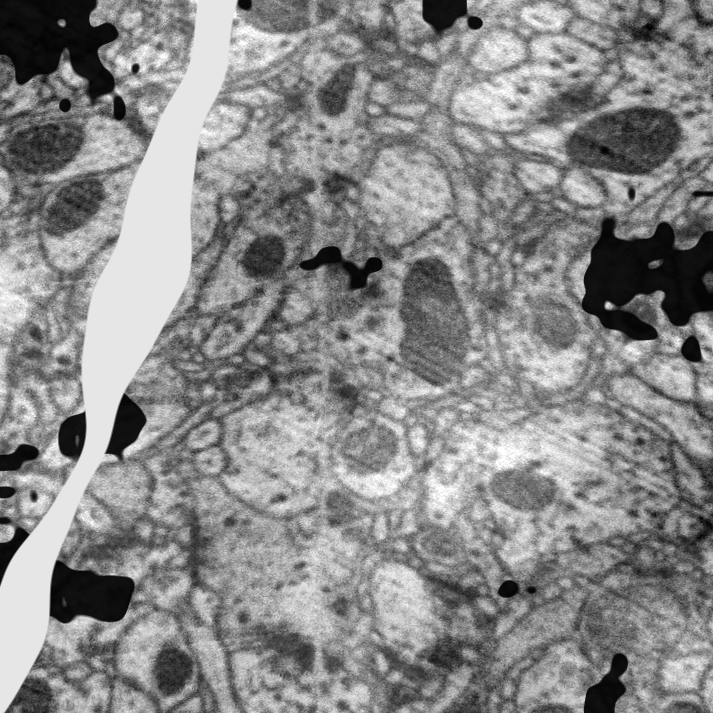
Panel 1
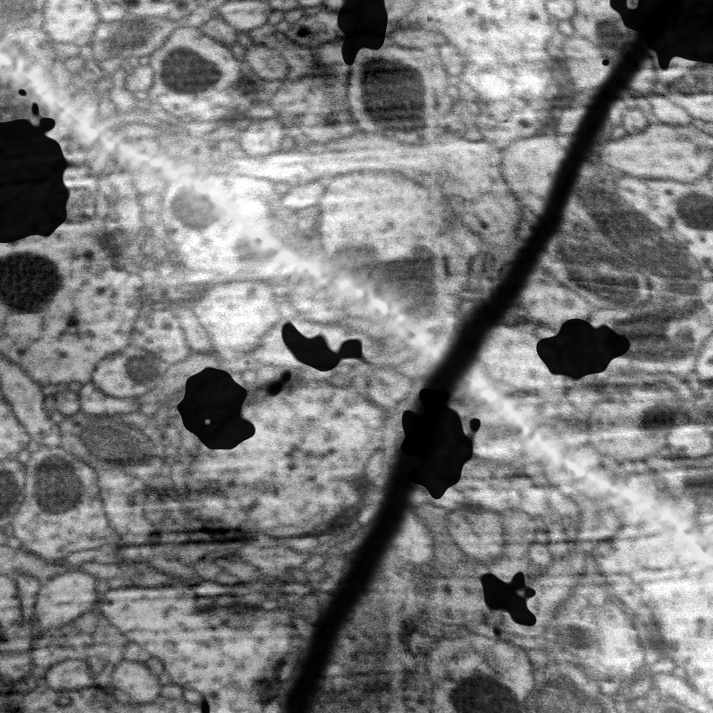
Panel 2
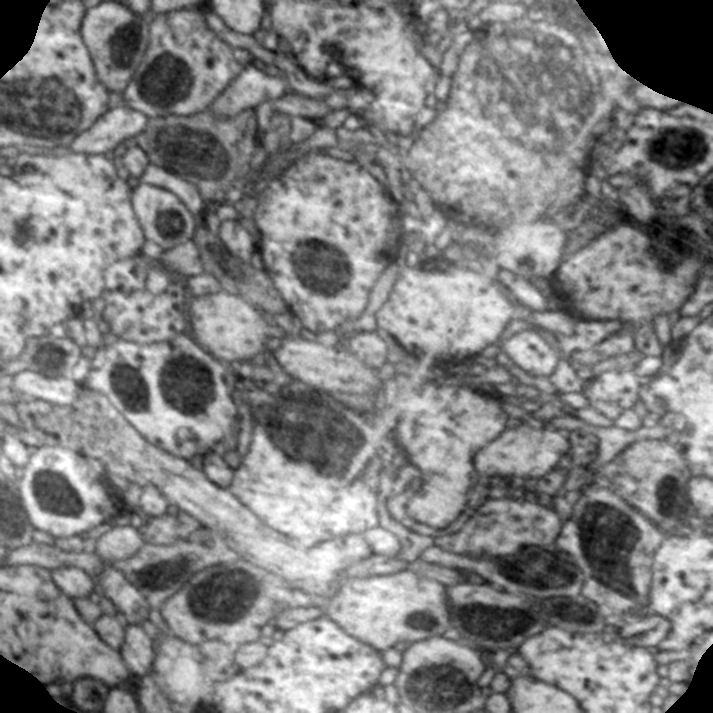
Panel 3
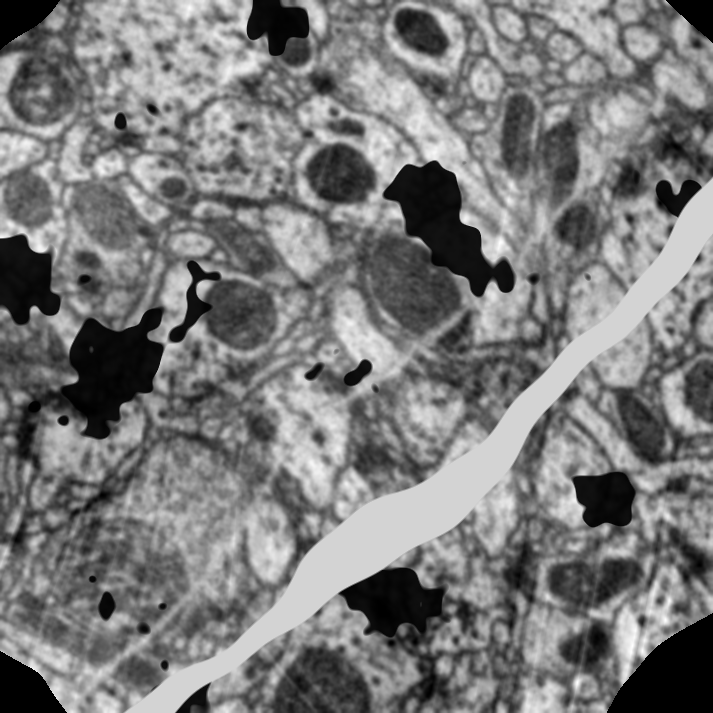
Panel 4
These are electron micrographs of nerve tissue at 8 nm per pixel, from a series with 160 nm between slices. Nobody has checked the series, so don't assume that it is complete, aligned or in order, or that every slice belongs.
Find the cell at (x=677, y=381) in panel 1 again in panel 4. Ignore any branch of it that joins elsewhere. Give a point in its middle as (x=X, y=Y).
(x=161, y=177)

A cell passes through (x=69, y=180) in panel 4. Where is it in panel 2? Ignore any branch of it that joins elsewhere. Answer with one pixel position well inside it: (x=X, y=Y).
(x=25, y=395)

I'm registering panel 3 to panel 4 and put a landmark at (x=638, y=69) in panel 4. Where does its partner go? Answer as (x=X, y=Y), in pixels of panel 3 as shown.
(x=150, y=702)

